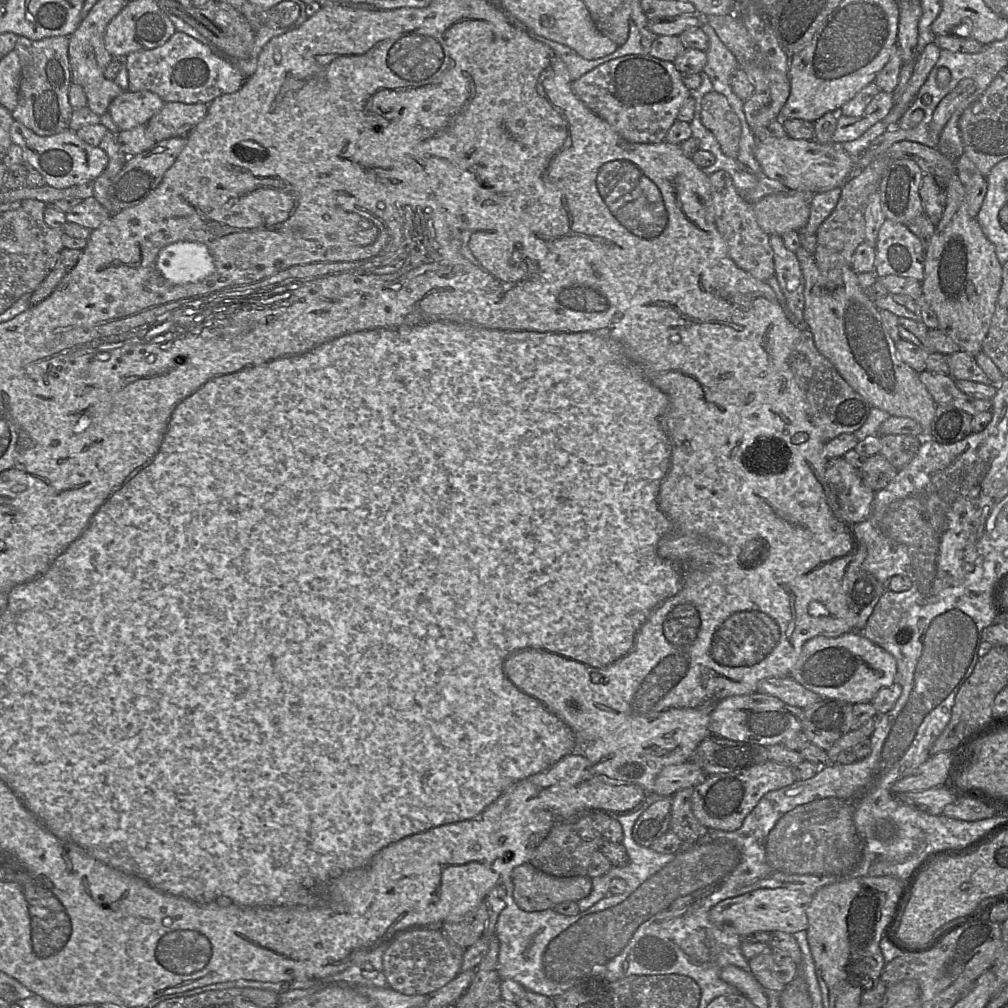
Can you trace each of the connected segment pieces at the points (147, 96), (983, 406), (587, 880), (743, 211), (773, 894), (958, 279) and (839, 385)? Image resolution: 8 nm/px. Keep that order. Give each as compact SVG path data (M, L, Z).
M124 91L109 105L108 113L120 131L146 125L164 101L151 91Z
M923 371L918 376L936 404L951 405L972 416L992 408L991 400L972 398L959 390L949 374Z
M530 862L514 868L511 878L514 884L514 900L520 909L527 912L553 909L562 902L578 902L592 891L592 878L588 875L554 877L538 870Z
M718 170L708 176L715 224L727 245L730 258L754 278L767 282L774 275L773 249L769 235L756 221L753 204L739 195L731 176L725 170Z
M761 888L719 902L709 911L709 918L717 925L730 926L742 938L757 931L782 931L793 935L807 930L807 908L811 899L811 895L800 890Z
M955 173L946 182L946 206L926 249L922 292L924 300L937 316L938 329L950 337L960 348L975 357L982 351L982 343L989 330L1002 286L1003 265L999 262L994 245L982 231L976 218L970 216L965 188Z
M801 329L790 357L789 366L795 379L805 391L809 419L825 441L841 434L854 433L864 425L871 411L871 405L843 379L835 366L820 353L810 330Z

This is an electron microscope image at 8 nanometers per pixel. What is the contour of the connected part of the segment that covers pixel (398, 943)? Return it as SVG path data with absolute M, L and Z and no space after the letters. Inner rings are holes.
M413 928L397 934L386 944L383 970L388 987L407 995L429 995L461 972L465 949L452 944L440 930Z

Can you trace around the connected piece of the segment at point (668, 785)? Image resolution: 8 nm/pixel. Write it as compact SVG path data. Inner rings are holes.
M692 761L668 765L659 772L654 792L662 797L673 796L679 790L693 788L706 777L704 771Z

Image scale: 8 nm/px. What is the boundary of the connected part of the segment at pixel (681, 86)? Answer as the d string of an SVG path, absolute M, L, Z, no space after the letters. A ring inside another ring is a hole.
M629 54L605 62L572 81L574 94L597 116L605 120L621 137L632 143L656 144L663 142L671 125L691 91L683 82L683 74L674 62L664 61L649 54Z

